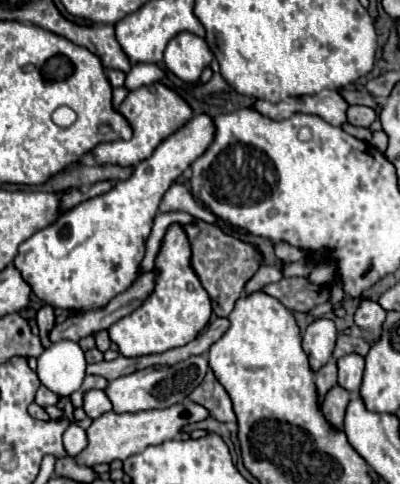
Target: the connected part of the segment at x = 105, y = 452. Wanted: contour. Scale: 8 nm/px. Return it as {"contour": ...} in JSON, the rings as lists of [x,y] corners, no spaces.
{"contour":[[[174,404],[170,408],[164,410],[144,410],[144,412],[136,412],[136,414],[116,414],[116,412],[106,412],[100,418],[96,418],[90,428],[86,430],[88,436],[88,446],[76,456],[82,464],[86,466],[96,466],[102,462],[114,462],[114,460],[126,460],[138,452],[142,452],[146,446],[152,444],[160,444],[164,440],[174,438],[174,434],[192,422],[204,420],[208,416],[208,410],[198,406],[198,404]]]}

